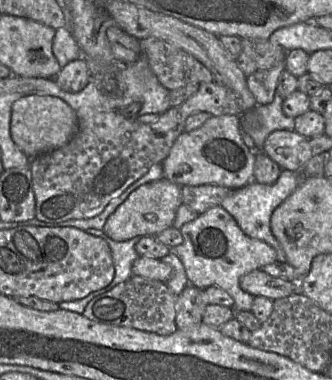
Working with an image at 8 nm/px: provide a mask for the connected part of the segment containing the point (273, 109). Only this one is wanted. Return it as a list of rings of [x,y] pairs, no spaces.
[[[277,91],[274,99],[267,105],[256,105],[255,113],[259,117],[259,128],[250,131],[254,141],[254,148],[257,152],[262,152],[263,145],[267,137],[274,131],[294,131],[295,118],[289,117],[283,112],[283,98]]]

